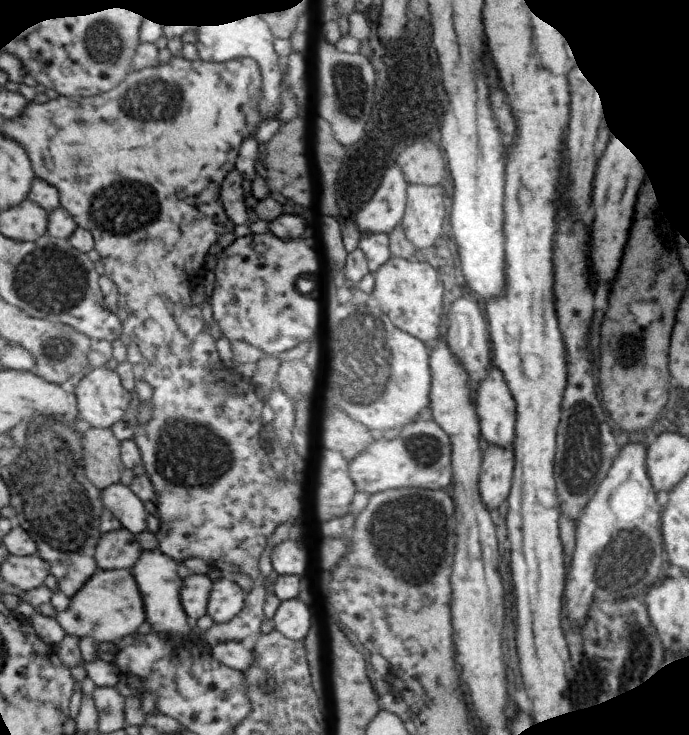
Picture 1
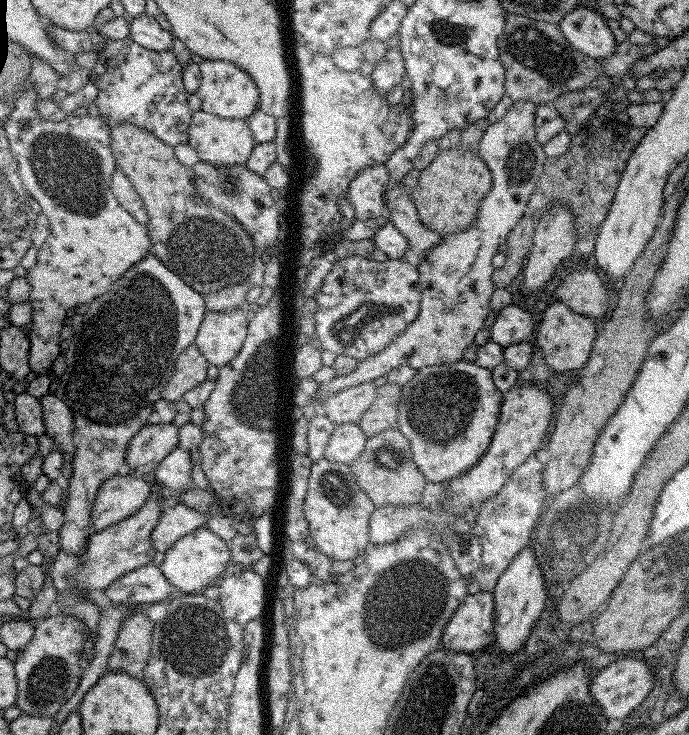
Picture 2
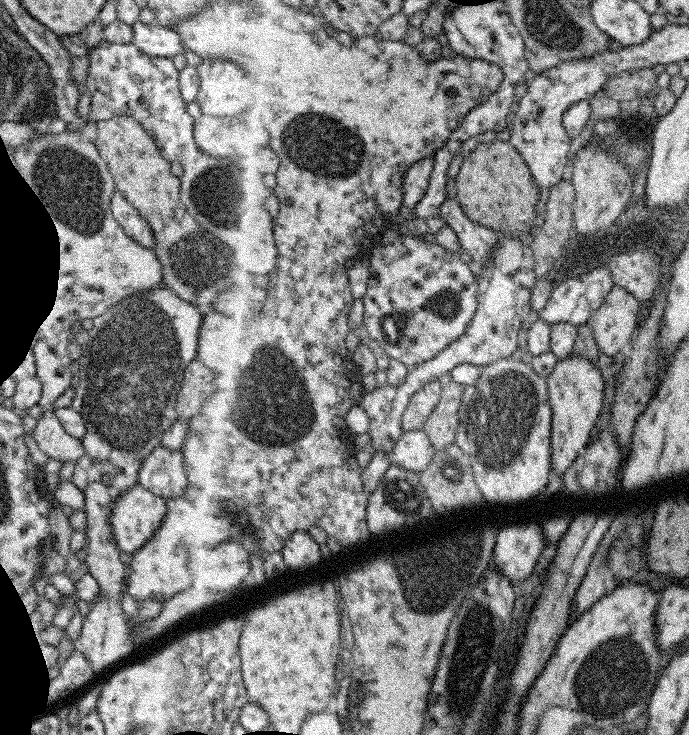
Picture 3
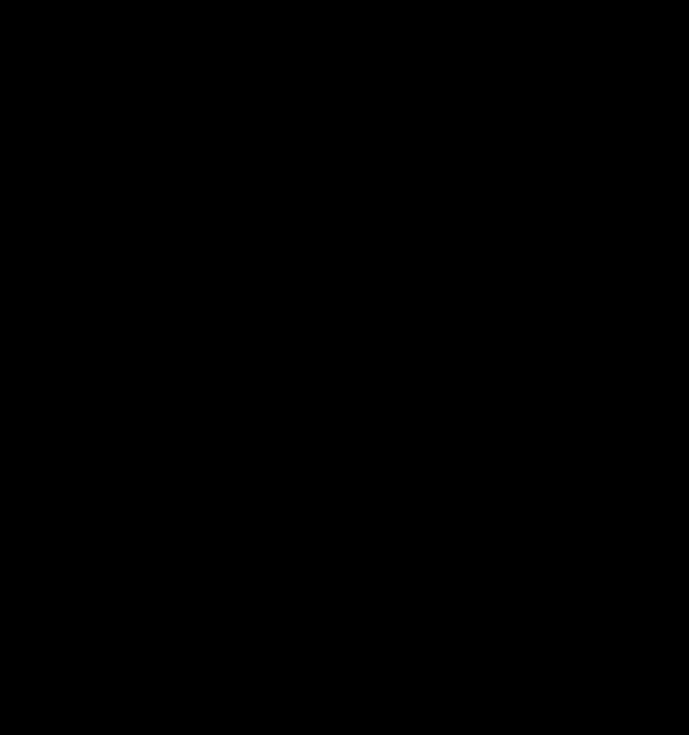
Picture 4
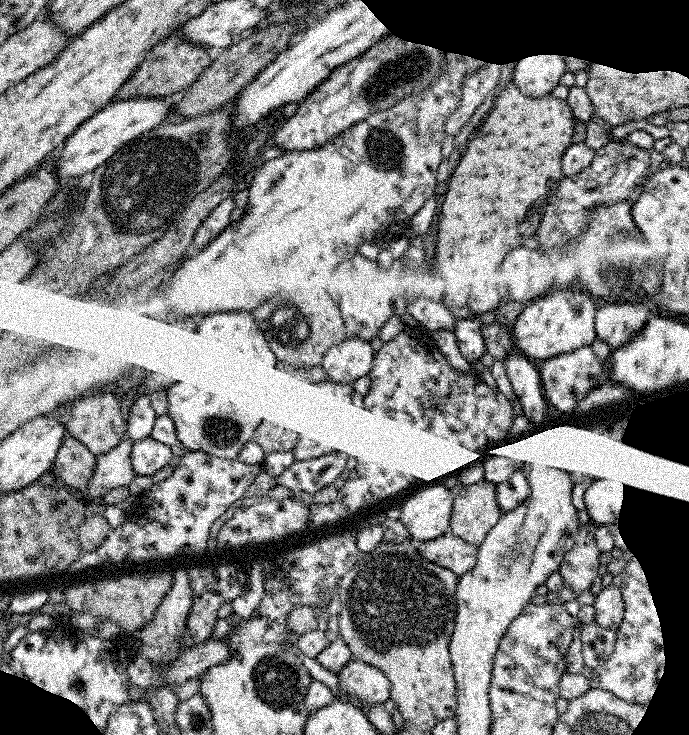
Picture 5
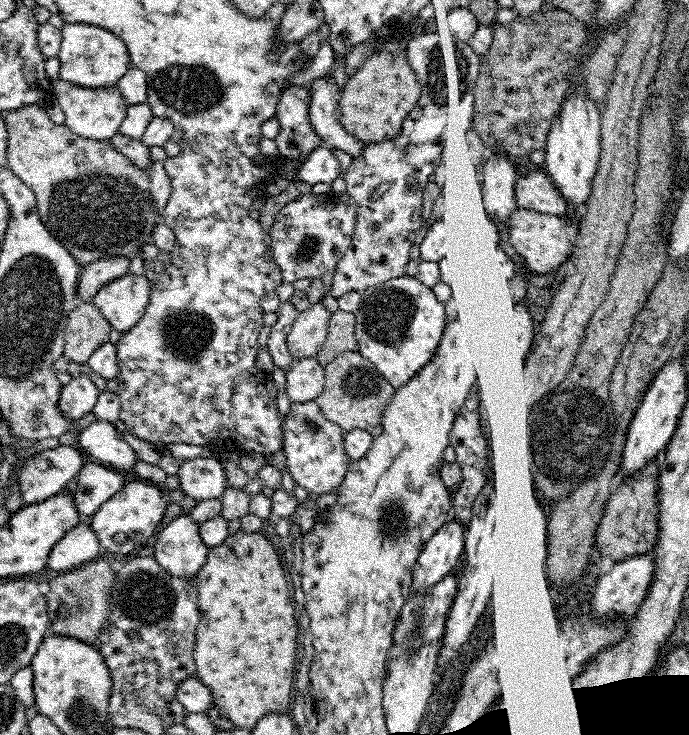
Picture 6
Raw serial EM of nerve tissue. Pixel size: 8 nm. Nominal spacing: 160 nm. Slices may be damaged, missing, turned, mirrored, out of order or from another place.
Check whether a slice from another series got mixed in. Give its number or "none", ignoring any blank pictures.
none

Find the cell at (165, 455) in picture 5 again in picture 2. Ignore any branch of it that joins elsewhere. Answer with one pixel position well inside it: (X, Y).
(512, 324)

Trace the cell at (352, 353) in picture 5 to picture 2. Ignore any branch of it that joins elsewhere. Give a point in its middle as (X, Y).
(347, 442)

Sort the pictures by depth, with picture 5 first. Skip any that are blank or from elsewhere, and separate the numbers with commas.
5, 6, 2, 3, 1

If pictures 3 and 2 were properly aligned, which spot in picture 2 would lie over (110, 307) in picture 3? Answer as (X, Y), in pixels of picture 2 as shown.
(108, 293)

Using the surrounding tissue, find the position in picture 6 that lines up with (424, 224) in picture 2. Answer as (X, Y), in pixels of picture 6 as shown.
(359, 147)

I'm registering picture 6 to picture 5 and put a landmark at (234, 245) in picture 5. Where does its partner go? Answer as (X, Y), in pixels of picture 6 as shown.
(436, 431)

